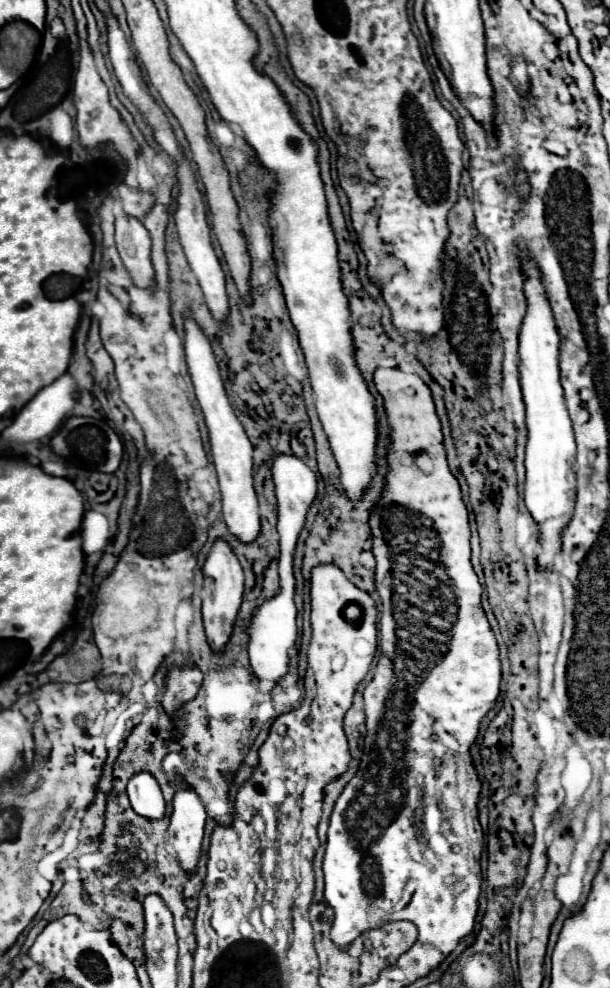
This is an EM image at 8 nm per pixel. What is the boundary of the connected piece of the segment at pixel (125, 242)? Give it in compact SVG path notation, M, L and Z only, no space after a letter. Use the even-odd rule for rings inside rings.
M117 217L115 219L115 241L119 255L139 287L153 285L151 269L151 239L149 231L137 217Z

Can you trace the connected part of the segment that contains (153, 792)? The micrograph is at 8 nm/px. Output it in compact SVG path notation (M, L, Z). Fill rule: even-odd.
M139 771L129 779L127 795L137 815L147 819L161 819L165 815L163 793L157 779L149 771Z

